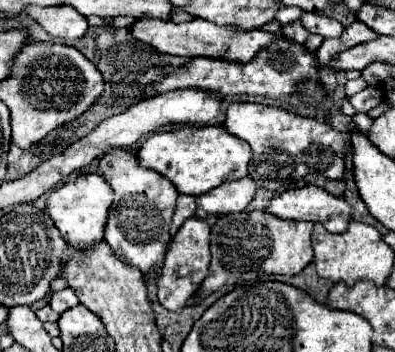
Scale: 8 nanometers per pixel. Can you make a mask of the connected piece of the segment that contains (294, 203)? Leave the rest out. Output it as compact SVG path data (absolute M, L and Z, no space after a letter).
M303 186L283 192L271 200L267 212L285 220L321 222L329 232L337 234L345 232L353 218L353 206L349 202L319 186Z

